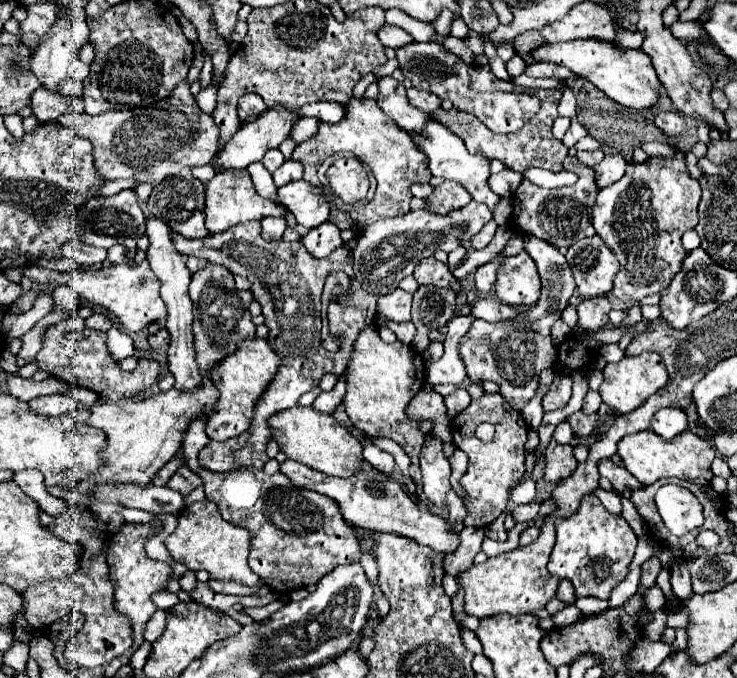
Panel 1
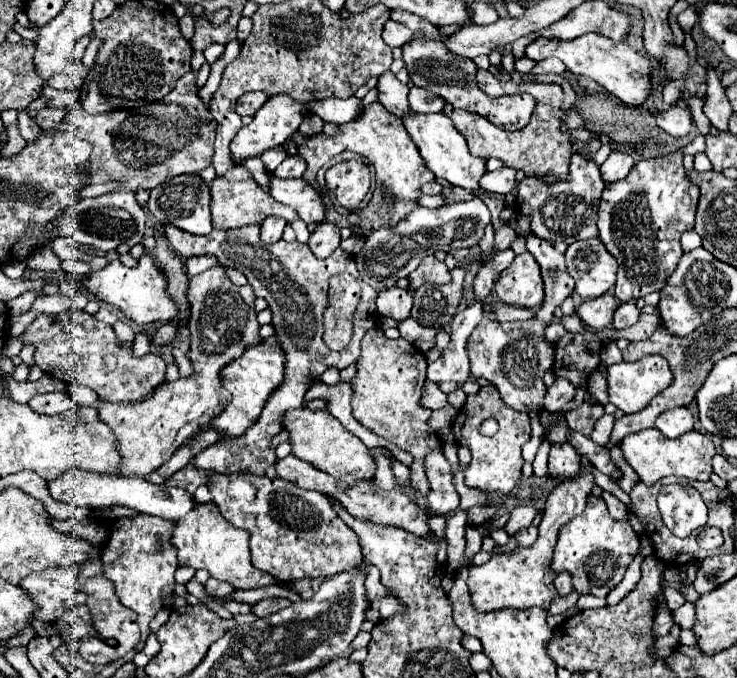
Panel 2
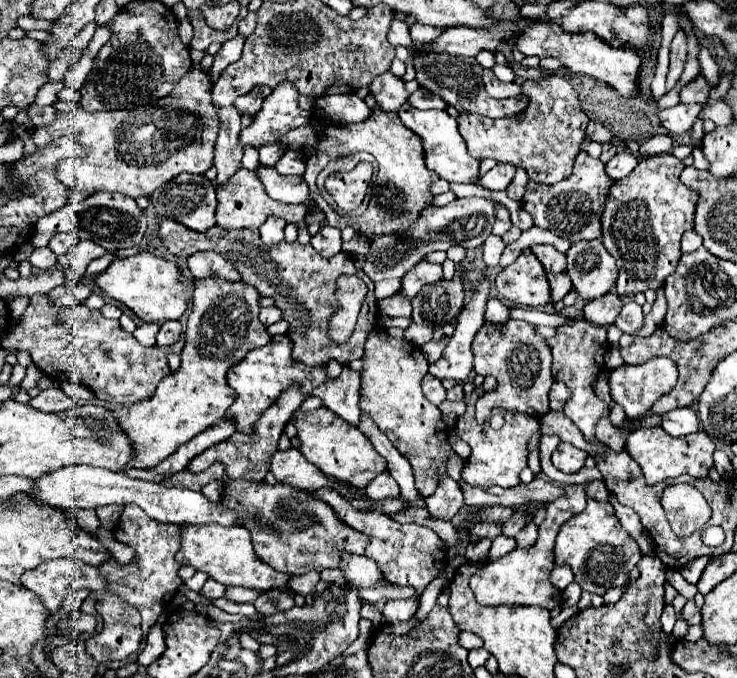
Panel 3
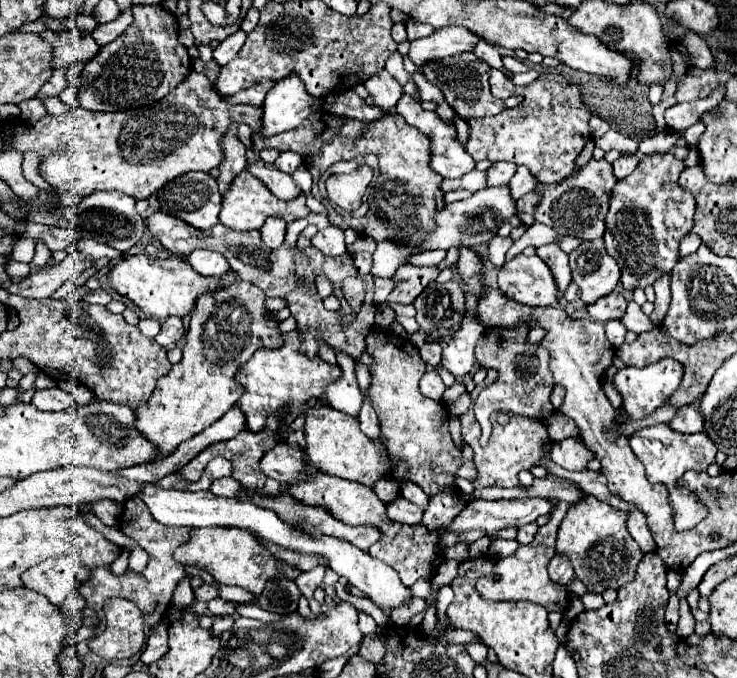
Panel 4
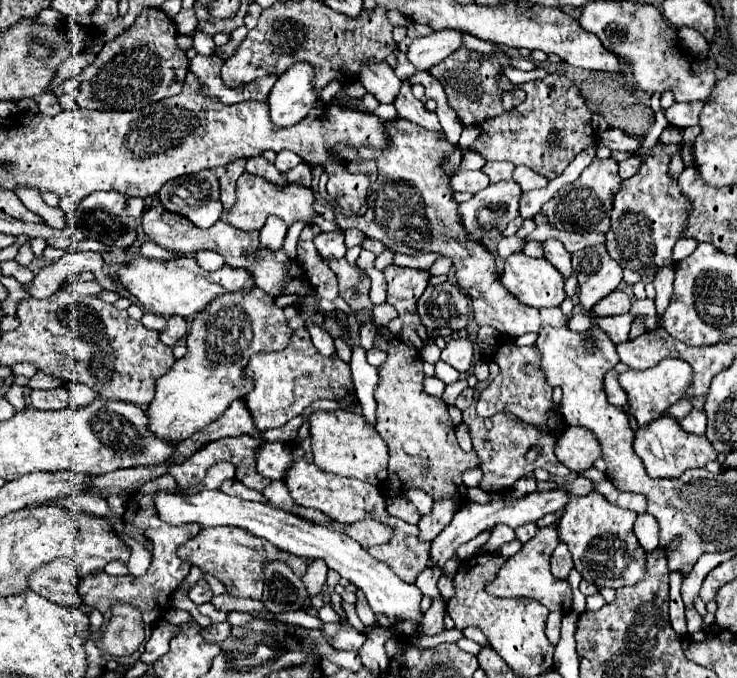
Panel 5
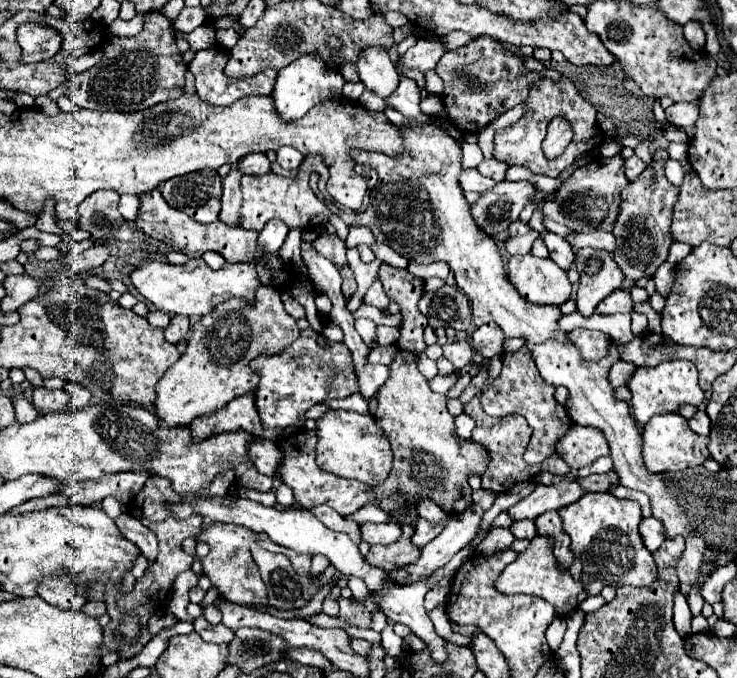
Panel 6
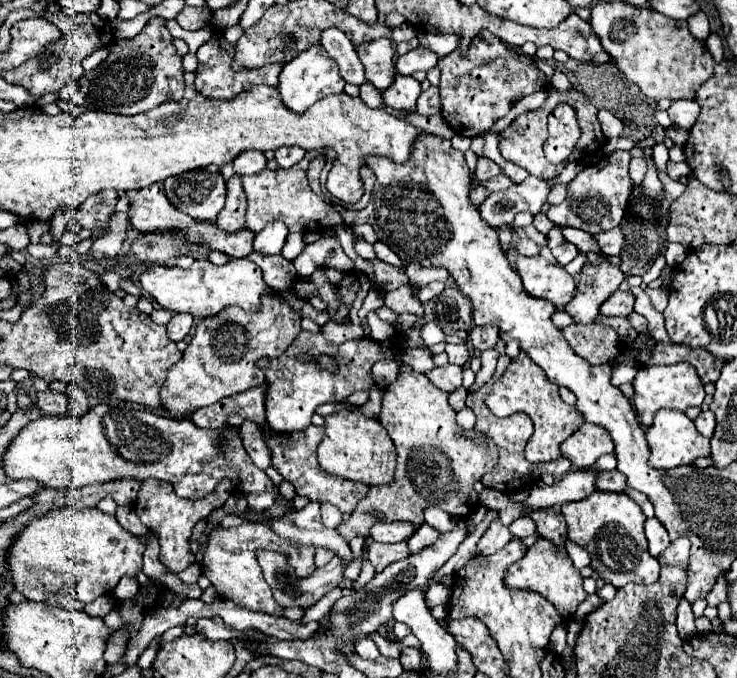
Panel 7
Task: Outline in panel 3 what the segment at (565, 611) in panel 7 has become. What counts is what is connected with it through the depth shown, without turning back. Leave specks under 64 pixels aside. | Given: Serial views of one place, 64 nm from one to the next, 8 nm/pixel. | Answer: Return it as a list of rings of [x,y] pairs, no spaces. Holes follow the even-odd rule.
[[[580,484],[576,486],[564,486],[564,496],[550,502],[546,506],[546,520],[538,526],[538,540],[530,548],[516,548],[510,554],[486,562],[484,570],[472,576],[470,588],[476,596],[476,600],[484,606],[498,606],[498,604],[514,604],[514,606],[528,606],[536,604],[546,610],[552,610],[562,604],[562,590],[558,590],[550,582],[550,570],[554,568],[554,542],[560,526],[576,512],[582,512],[586,508],[586,492]]]

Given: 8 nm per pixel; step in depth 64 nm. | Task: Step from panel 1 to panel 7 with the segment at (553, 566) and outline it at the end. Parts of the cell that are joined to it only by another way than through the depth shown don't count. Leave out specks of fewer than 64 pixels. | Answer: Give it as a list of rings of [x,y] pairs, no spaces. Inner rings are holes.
[[[596,490],[584,500],[562,504],[562,514],[566,518],[568,538],[590,552],[592,568],[604,582],[622,588],[628,582],[654,584],[658,580],[660,564],[650,556],[644,536],[646,516],[630,496]]]

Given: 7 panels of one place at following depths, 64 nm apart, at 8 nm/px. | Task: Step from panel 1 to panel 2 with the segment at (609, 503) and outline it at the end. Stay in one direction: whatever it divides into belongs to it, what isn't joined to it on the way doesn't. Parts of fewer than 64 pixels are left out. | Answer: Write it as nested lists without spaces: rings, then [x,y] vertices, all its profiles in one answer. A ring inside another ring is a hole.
[[[604,492],[602,498],[604,498],[604,502],[606,502],[606,506],[608,506],[608,510],[610,510],[610,514],[612,514],[614,520],[618,520],[618,522],[630,522],[628,508],[626,508],[626,506],[616,498],[616,496]]]

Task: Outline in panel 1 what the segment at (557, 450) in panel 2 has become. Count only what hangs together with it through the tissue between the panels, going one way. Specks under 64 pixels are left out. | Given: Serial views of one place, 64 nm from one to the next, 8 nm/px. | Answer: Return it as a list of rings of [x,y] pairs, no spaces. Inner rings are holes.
[[[552,440],[550,446],[546,448],[546,474],[544,474],[544,480],[560,482],[560,480],[572,476],[576,466],[578,466],[578,462],[574,458],[574,448],[570,444],[558,444],[558,442]]]

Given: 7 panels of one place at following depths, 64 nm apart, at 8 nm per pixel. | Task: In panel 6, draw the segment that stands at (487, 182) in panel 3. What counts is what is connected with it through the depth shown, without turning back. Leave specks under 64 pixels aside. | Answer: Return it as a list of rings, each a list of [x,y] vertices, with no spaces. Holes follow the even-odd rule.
[[[484,158],[484,160],[480,162],[480,166],[478,166],[478,172],[480,172],[482,176],[488,176],[488,178],[500,182],[500,180],[504,180],[506,168],[508,168],[508,164],[504,164],[504,162],[500,162],[500,160],[486,160],[486,158]]]

